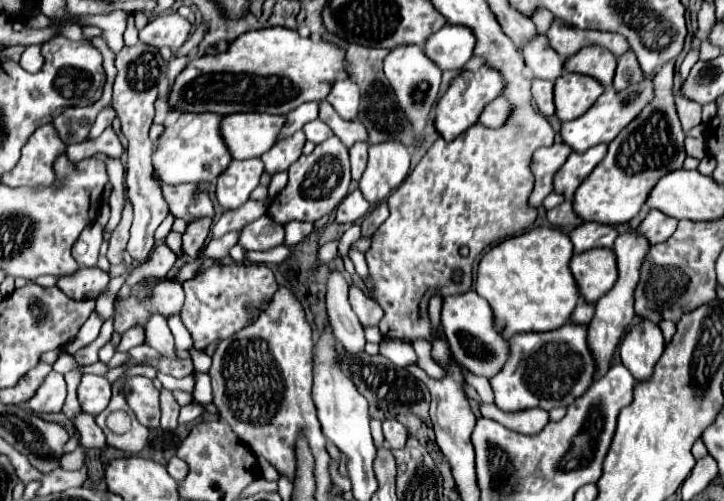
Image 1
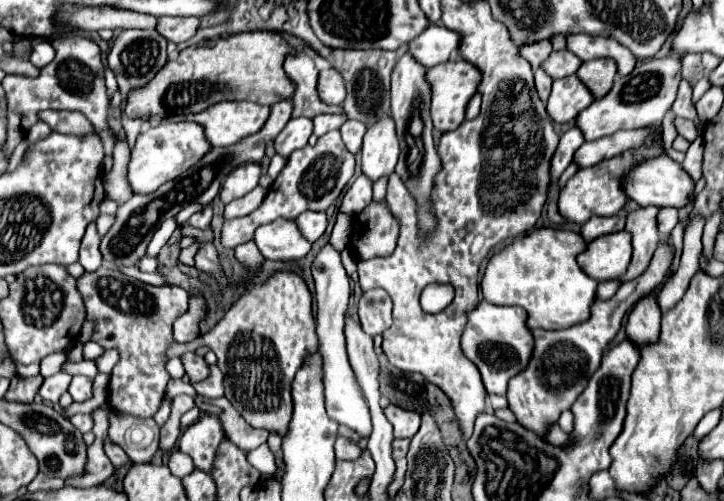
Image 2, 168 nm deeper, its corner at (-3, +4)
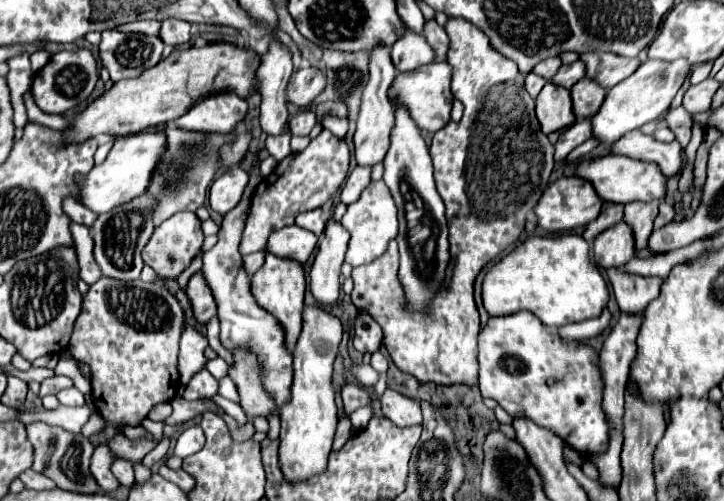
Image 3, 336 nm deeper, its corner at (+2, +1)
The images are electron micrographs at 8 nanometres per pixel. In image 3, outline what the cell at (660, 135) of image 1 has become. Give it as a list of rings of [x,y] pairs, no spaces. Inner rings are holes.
[[[560,177],[542,191],[534,207],[534,213],[538,219],[538,227],[542,227],[548,233],[556,233],[556,231],[572,231],[576,227],[588,225],[592,219],[596,219],[600,209],[602,209],[602,199],[596,195],[596,191],[592,191],[588,181],[580,177]]]

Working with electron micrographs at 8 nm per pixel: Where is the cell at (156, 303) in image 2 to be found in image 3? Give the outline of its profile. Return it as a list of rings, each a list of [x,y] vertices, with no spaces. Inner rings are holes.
[[[98,279],[88,295],[84,297],[84,307],[76,319],[74,333],[68,351],[74,359],[90,365],[92,399],[98,413],[104,417],[108,427],[100,431],[102,435],[116,435],[118,425],[138,425],[154,405],[170,401],[176,397],[180,387],[178,375],[178,341],[184,331],[184,313],[176,297],[162,285],[144,283],[140,279],[120,283],[116,279]]]

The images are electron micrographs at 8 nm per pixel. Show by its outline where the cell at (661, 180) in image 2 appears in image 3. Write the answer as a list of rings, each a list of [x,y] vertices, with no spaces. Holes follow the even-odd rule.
[[[602,155],[596,159],[578,161],[574,175],[590,181],[600,199],[610,203],[630,203],[636,199],[652,201],[664,199],[666,195],[666,179],[664,175],[660,175],[658,167],[652,167],[652,163],[644,163],[638,159],[628,159],[624,155]]]

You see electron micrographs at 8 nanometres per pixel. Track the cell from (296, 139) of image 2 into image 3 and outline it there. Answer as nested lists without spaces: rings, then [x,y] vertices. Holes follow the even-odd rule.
[[[302,111],[296,113],[294,117],[290,117],[290,129],[292,135],[308,135],[312,131],[312,127],[316,125],[316,111]]]

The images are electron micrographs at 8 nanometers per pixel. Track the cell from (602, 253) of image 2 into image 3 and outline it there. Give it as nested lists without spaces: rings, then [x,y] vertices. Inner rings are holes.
[[[620,221],[616,227],[608,227],[608,231],[602,231],[594,239],[592,253],[596,265],[604,269],[622,267],[636,255],[632,229],[624,221]]]

